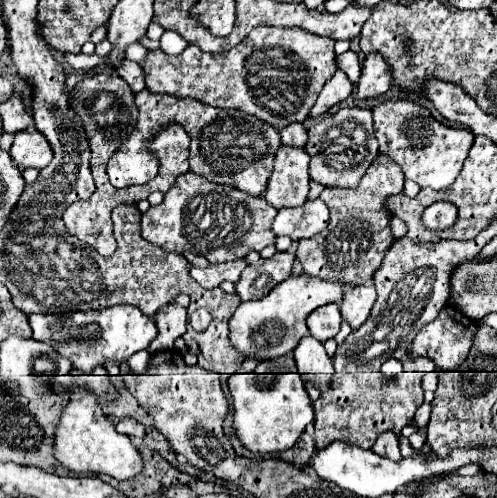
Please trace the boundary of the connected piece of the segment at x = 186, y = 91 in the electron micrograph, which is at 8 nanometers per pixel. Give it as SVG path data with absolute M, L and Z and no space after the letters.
M256 26L242 44L228 52L208 54L186 48L176 56L148 50L140 62L146 88L154 94L194 98L216 108L238 108L282 130L292 122L304 122L322 86L338 70L334 40L312 36L298 28Z

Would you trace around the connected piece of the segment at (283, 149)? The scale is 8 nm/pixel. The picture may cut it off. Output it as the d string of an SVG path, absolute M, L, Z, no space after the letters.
M280 146L280 152L276 152L274 172L268 180L264 200L278 210L304 204L310 190L308 162L310 158L304 148Z

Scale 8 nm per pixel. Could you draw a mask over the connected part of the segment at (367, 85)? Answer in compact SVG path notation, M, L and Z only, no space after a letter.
M368 54L362 64L362 74L354 88L356 100L368 100L378 98L384 92L388 92L392 86L392 70L388 64L380 58L380 54Z

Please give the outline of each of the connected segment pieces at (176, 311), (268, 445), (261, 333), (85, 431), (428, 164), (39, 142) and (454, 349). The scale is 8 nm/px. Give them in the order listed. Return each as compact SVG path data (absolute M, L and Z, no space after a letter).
M170 302L170 304L162 306L156 312L156 320L154 322L156 322L158 334L152 340L152 344L148 346L148 352L156 354L156 352L162 352L162 350L172 350L174 348L174 340L178 336L182 336L184 328L186 328L184 308L178 306L176 302Z
M252 372L232 374L228 378L228 388L234 402L232 426L240 444L254 454L276 454L290 450L304 428L314 420L314 408L298 372L260 376L252 376Z
M290 274L262 300L242 302L238 306L230 320L230 340L236 350L242 350L246 356L254 356L258 360L284 356L306 336L308 314L324 304L340 302L344 296L344 286L344 282L326 282L308 274Z
M94 394L80 400L70 400L56 424L54 458L68 470L78 474L108 474L116 480L128 480L142 472L142 458L132 446L130 438L118 434L114 424L106 418Z
M410 100L382 102L374 108L374 128L380 144L380 154L390 156L404 172L406 178L418 186L444 190L448 188L462 170L468 150L474 142L474 134L464 128L448 128L432 118L432 114Z
M26 128L16 134L14 144L10 148L10 156L16 162L20 170L24 168L44 168L52 160L52 148L48 140L36 130L36 128Z
M446 304L440 310L440 316L432 324L426 324L414 336L412 344L408 344L408 352L410 352L412 358L428 356L434 362L436 370L454 370L454 368L458 368L468 358L468 352L472 348L472 340L474 340L476 330L478 330L478 322L468 320L462 312L456 312L456 308Z

